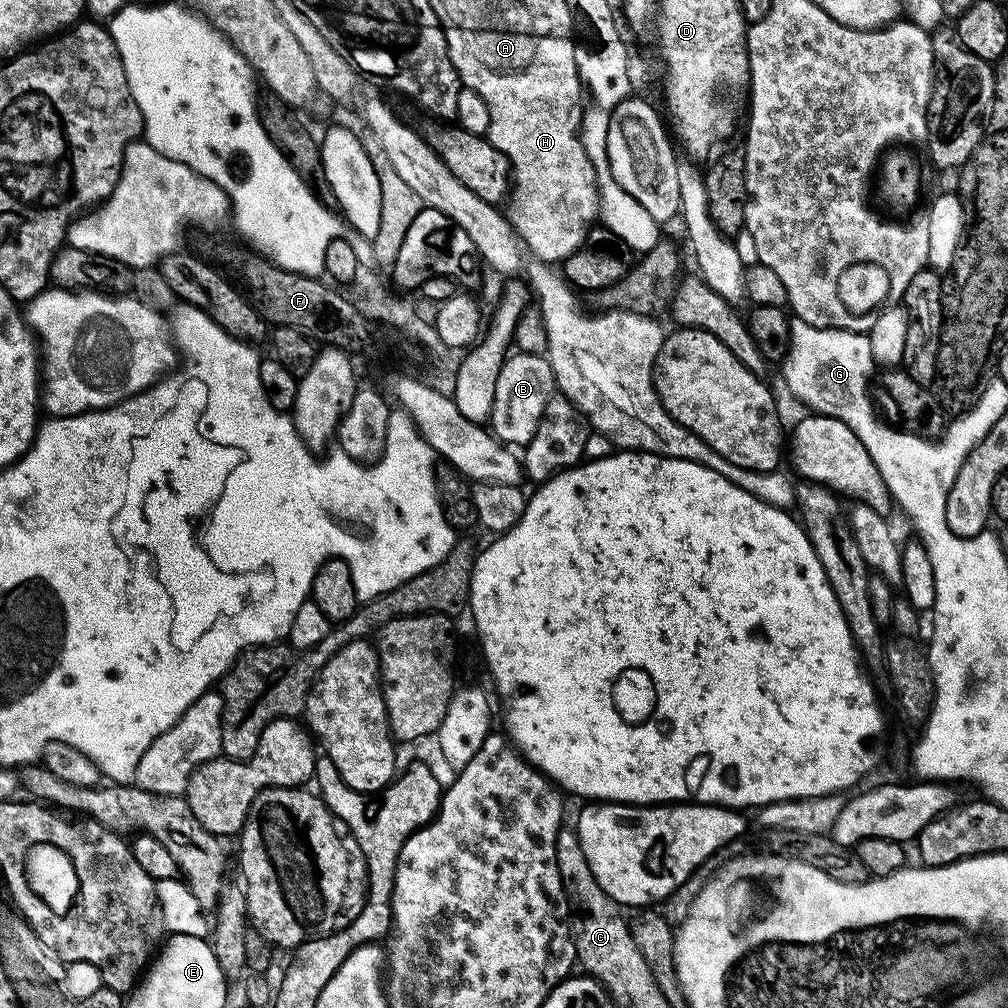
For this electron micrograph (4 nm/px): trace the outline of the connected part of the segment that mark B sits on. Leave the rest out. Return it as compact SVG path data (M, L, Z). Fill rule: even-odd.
M520 352L509 355L501 366L494 391L490 431L505 446L525 446L534 438L547 400L554 396L554 383L547 355Z

